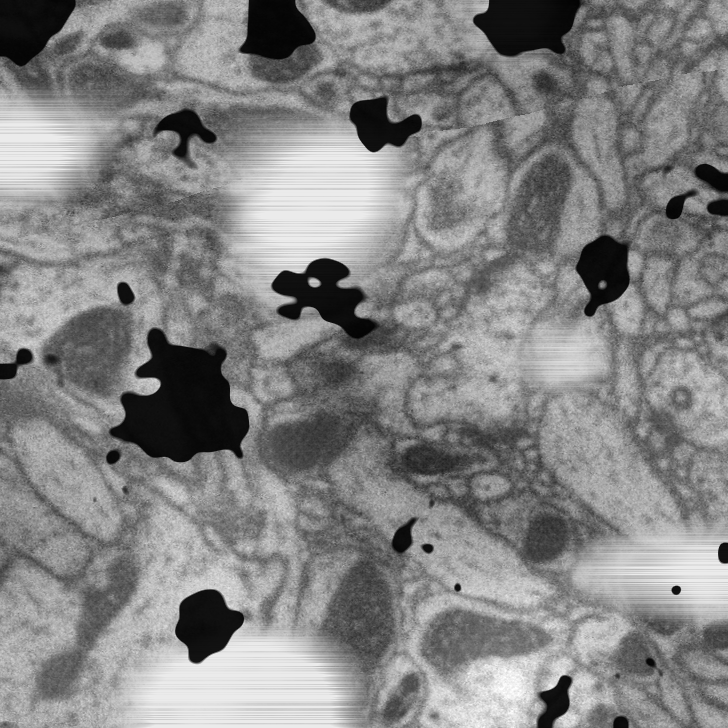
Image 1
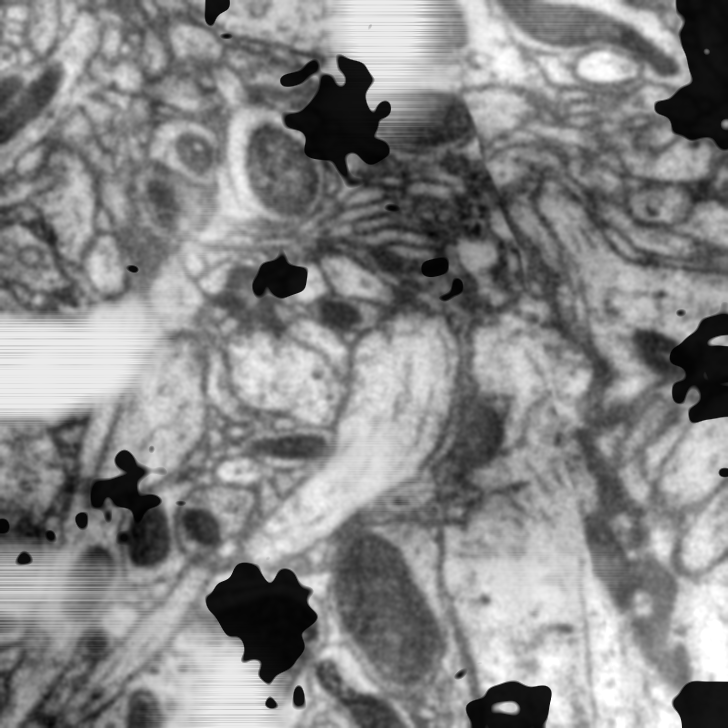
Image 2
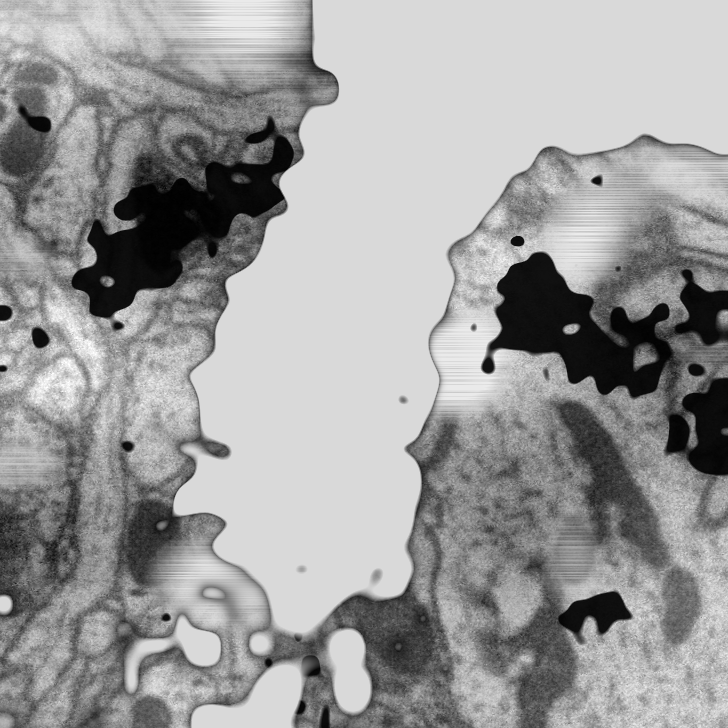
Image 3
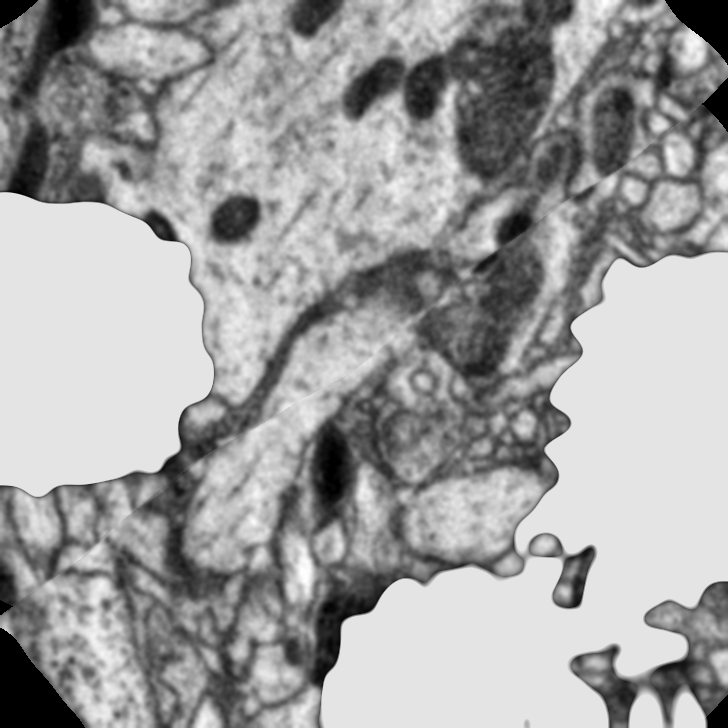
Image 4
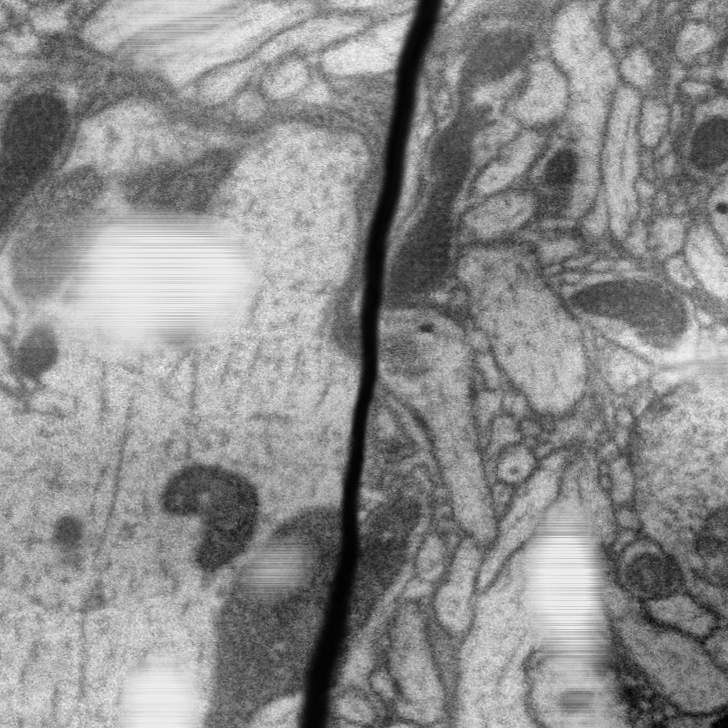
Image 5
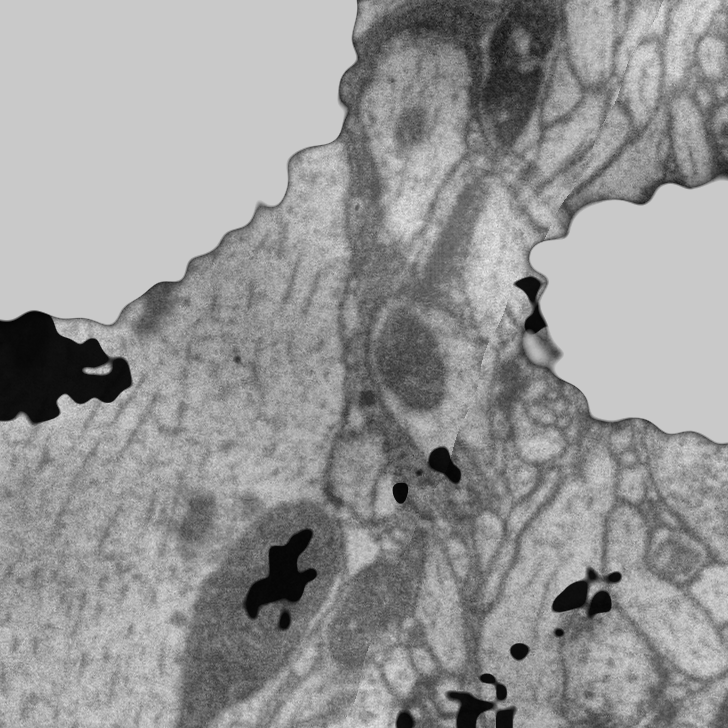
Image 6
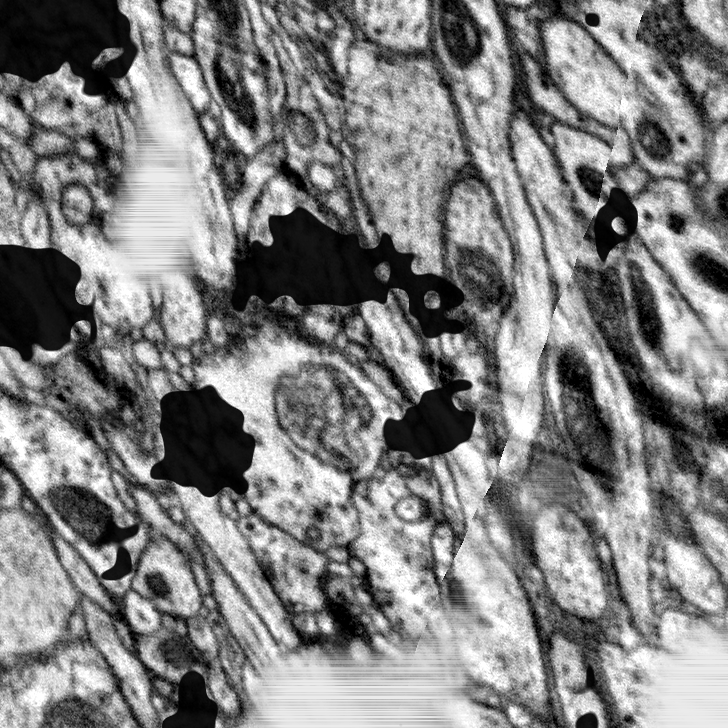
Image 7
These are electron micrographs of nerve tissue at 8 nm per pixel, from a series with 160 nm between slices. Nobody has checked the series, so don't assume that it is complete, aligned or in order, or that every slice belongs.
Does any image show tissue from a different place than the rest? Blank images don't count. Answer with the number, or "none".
7

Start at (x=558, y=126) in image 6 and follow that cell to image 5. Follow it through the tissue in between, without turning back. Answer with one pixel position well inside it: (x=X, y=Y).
(x=516, y=158)

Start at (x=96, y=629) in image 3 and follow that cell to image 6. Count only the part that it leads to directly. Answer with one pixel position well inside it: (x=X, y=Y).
(x=725, y=592)

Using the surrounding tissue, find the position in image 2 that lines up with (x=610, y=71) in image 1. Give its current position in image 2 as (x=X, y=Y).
(x=99, y=53)

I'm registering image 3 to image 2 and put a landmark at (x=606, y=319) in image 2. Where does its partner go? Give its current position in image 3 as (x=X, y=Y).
(x=603, y=305)

